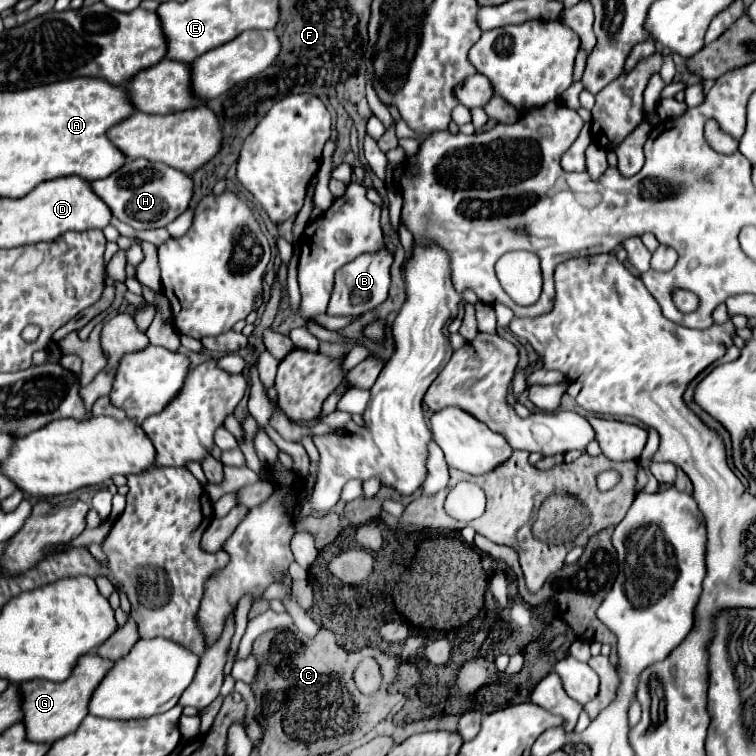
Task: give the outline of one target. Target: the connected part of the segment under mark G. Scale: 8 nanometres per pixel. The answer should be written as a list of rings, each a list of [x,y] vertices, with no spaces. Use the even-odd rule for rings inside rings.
[[[88,653],[80,657],[80,665],[76,665],[76,673],[68,677],[68,681],[54,683],[54,681],[26,681],[20,683],[22,699],[24,699],[24,725],[26,725],[26,737],[32,741],[46,741],[54,743],[78,729],[82,719],[88,715],[88,705],[92,699],[92,693],[100,685],[100,681],[108,675],[114,661],[104,659],[96,653]]]

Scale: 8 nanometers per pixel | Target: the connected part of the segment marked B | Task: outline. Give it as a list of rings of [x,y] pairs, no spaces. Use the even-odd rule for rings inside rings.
[[[380,251],[380,253],[366,253],[364,257],[358,257],[356,261],[340,267],[336,271],[334,291],[326,313],[334,317],[356,317],[378,307],[388,297],[390,265],[392,265],[392,253]]]

